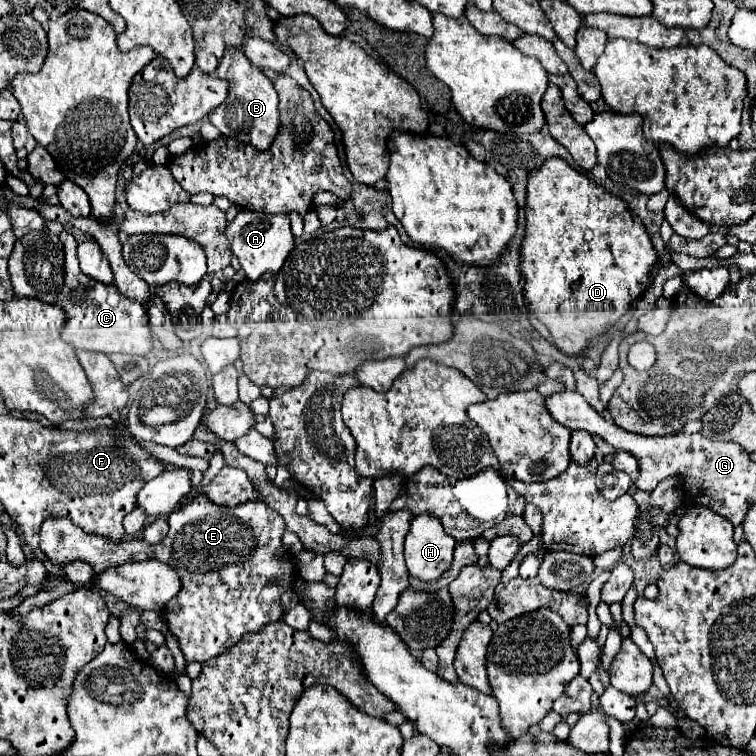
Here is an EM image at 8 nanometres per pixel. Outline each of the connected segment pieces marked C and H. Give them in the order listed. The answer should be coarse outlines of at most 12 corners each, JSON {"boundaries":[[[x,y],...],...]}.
{"boundaries":[[[62,231],[62,339],[74,349],[148,355],[142,303],[86,279]],[[416,515],[404,543],[410,575],[434,581],[456,539],[434,515]]]}

